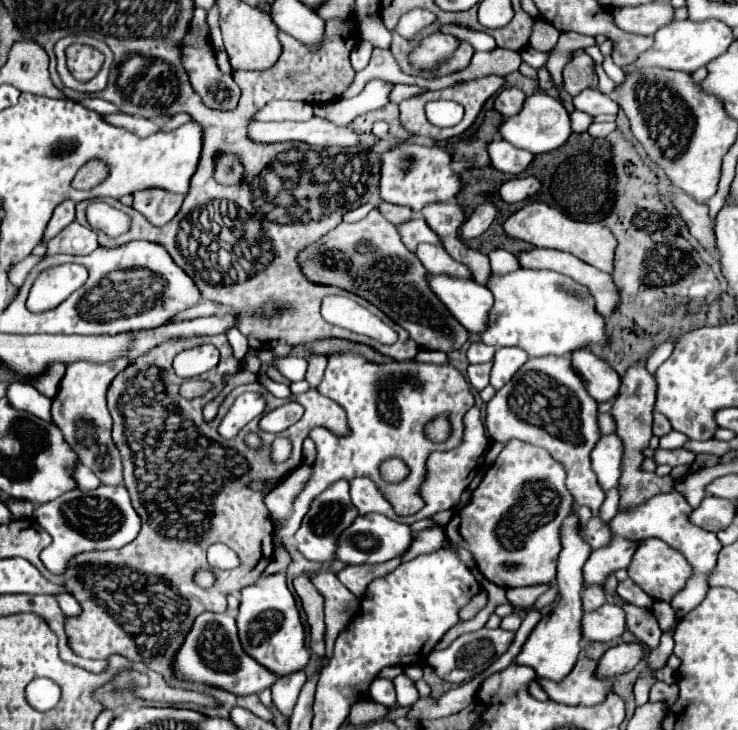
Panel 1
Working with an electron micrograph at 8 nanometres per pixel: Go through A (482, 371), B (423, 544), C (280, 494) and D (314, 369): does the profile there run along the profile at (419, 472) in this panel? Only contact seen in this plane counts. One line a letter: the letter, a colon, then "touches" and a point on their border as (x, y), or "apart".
A: touches (469, 383)
B: apart
C: touches (295, 496)
D: touches (323, 372)

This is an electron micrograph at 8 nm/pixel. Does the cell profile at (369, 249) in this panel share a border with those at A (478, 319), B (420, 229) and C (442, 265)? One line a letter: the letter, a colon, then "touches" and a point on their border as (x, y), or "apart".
A: touches (443, 304)
B: touches (402, 240)
C: touches (420, 262)

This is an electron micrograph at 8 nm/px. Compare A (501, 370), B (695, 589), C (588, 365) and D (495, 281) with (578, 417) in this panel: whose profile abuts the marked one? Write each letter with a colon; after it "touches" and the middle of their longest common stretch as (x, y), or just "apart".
A: touches (512, 375)
B: touches (609, 529)
C: touches (581, 379)
D: touches (549, 354)

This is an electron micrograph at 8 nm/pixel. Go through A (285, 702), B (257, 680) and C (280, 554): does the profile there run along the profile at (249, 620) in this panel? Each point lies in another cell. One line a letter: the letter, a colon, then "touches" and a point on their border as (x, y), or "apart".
A: touches (291, 672)
B: touches (249, 654)
C: touches (274, 573)

